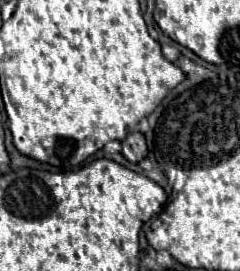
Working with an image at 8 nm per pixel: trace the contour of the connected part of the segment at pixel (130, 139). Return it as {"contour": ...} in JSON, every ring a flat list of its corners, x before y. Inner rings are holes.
{"contour":[[132,132,122,140,122,154,128,162,140,162,142,158,146,158,148,148,146,148,146,140,142,132]]}

